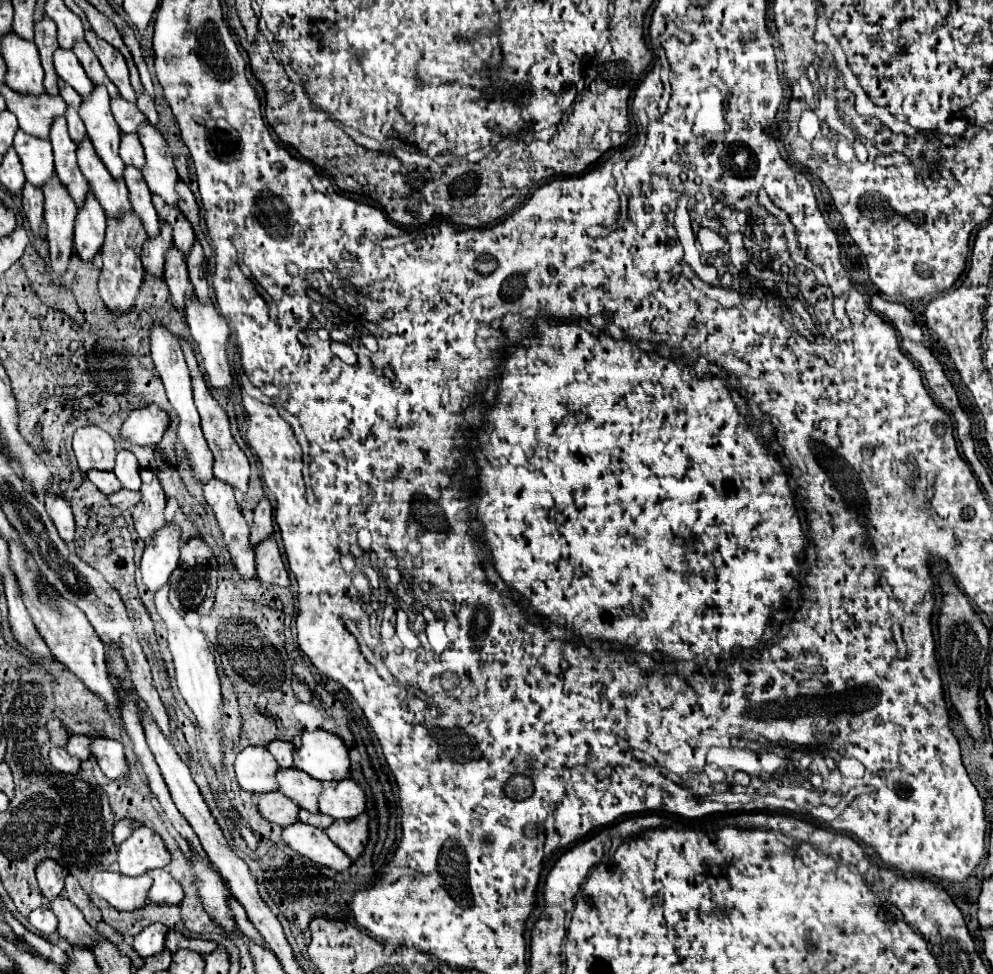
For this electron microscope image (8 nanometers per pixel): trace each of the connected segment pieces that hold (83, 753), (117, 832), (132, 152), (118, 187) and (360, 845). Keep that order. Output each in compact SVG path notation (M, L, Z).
M70 734L66 750L72 756L78 756L80 760L86 760L90 756L90 740L86 734Z
M124 818L124 820L118 820L116 822L116 826L114 826L114 844L118 846L118 844L122 844L132 832L134 832L134 828L136 826L142 826L140 822L136 822L136 820L132 820L132 818Z
M132 132L132 134L120 134L122 136L122 142L120 142L120 158L124 160L124 164L132 164L136 168L142 168L144 166L144 150L142 150L142 144L138 140L138 134Z
M88 136L78 144L78 166L84 172L90 190L102 204L106 216L120 216L120 210L132 210L128 200L128 188L124 184L124 178L116 180L102 164L102 160L96 156L96 150L92 148L92 142Z
M360 814L352 820L336 820L330 828L326 828L326 834L352 860L358 860L358 856L364 852L364 846L368 842L368 834L370 834L368 814Z

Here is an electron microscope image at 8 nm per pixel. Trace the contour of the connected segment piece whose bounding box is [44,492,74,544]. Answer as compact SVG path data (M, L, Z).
M48 492L48 496L44 496L44 504L46 504L50 518L54 520L56 528L58 528L58 534L62 536L64 542L70 544L74 538L74 516L72 516L70 502L58 494Z

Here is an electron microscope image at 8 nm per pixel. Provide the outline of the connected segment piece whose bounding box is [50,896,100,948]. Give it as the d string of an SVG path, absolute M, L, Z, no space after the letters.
M56 896L56 900L50 902L52 912L58 918L58 934L64 936L72 946L86 946L92 948L98 942L98 932L84 920L84 914L66 898Z

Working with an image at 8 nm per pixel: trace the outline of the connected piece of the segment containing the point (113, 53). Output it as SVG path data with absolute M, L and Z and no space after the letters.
M84 34L86 42L90 44L90 48L94 50L94 54L98 56L98 60L102 62L108 78L118 86L120 94L130 100L130 102L136 102L136 94L134 94L134 88L130 86L130 78L128 78L128 66L126 66L126 60L124 56L112 48L112 44L108 44L106 40L102 40L100 36L96 34Z

